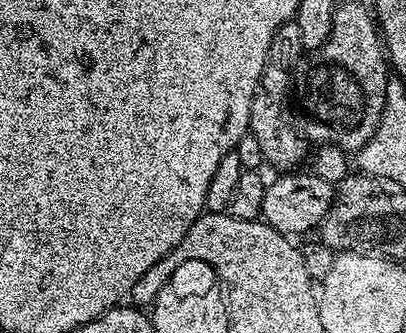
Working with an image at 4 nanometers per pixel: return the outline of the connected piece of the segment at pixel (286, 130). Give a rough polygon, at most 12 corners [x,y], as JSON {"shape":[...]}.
{"shape":[[280,25],[252,97],[249,134],[265,162],[293,172],[308,159],[286,99],[303,54],[300,25]]}

